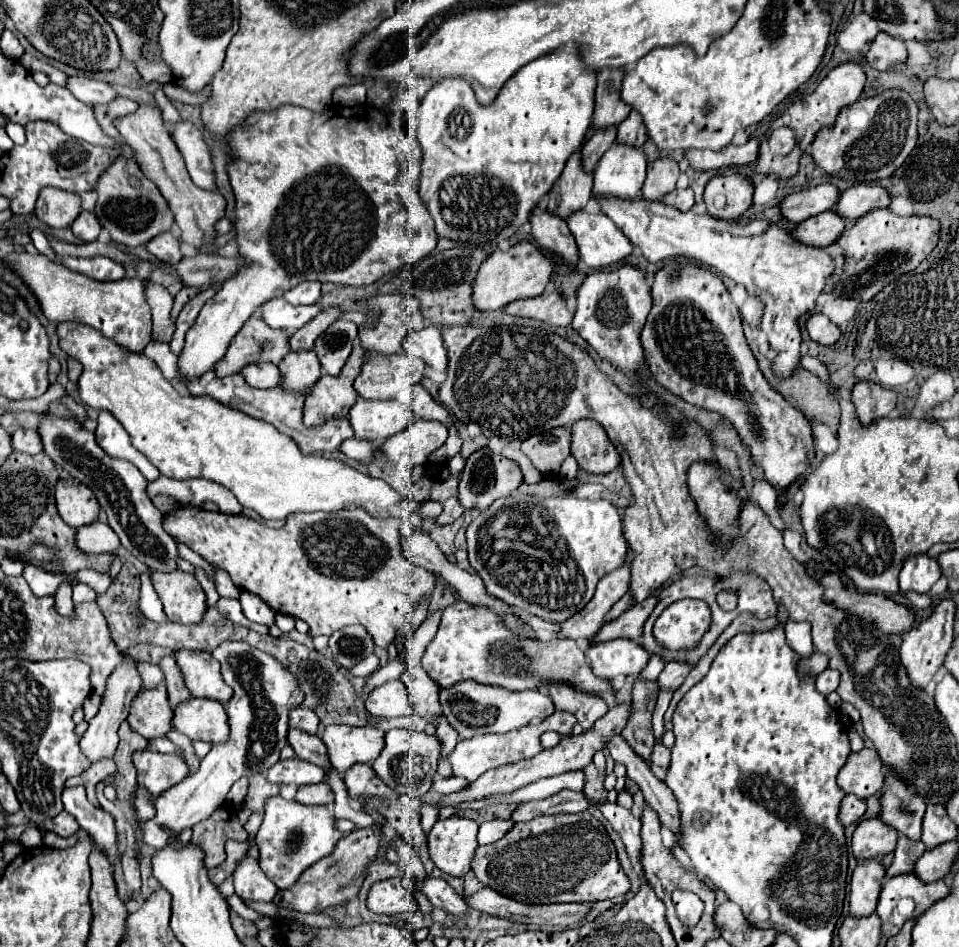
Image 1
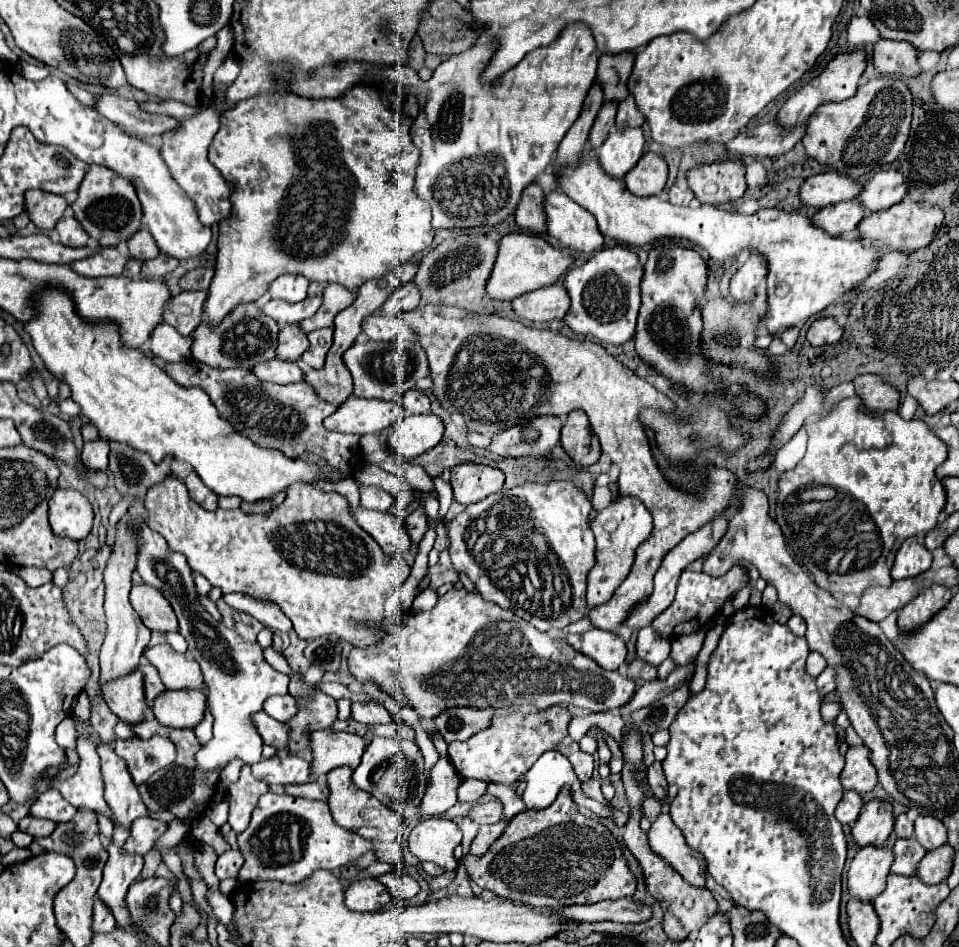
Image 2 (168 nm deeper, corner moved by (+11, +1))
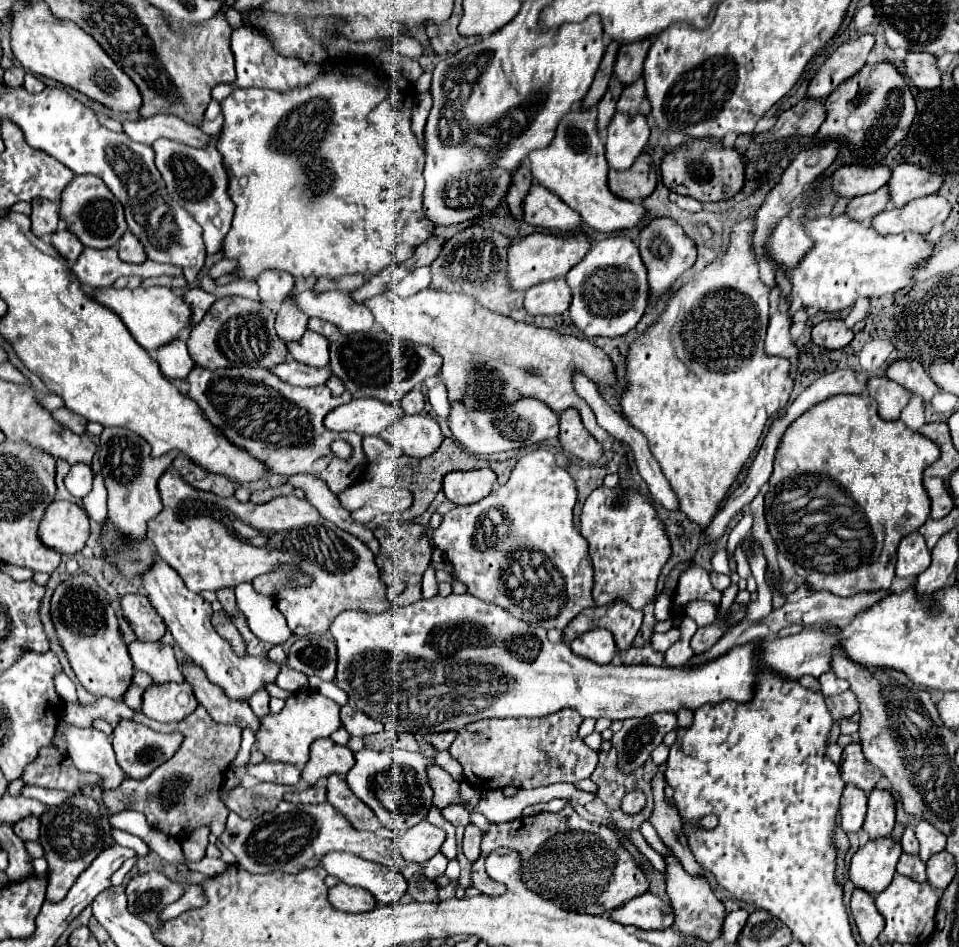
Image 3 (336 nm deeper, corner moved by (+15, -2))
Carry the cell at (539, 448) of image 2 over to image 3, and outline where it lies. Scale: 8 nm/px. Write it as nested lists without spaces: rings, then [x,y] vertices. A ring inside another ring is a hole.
[[[518,399],[512,405],[494,407],[494,409],[482,409],[482,407],[468,409],[462,401],[452,401],[448,427],[454,439],[468,453],[490,455],[490,453],[502,453],[510,449],[536,445],[546,439],[558,437],[558,413],[554,413],[548,405],[544,405],[538,399]]]

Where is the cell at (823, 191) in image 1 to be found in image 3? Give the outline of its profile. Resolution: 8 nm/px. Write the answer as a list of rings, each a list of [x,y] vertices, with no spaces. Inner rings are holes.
[[[880,163],[874,165],[850,165],[840,167],[830,175],[830,183],[840,197],[860,197],[866,193],[878,191],[882,185],[888,183],[892,175],[890,167]]]

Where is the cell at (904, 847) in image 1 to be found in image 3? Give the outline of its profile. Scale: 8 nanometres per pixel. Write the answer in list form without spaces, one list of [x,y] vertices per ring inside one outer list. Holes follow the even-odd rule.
[[[902,853],[900,861],[898,861],[898,869],[900,875],[910,877],[912,881],[926,881],[926,865],[920,861],[920,857],[912,857],[908,853]]]

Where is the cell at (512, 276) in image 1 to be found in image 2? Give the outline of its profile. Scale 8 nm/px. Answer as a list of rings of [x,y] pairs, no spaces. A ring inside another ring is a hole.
[[[514,232],[500,240],[500,248],[496,254],[496,262],[492,268],[492,274],[486,282],[486,290],[490,298],[496,300],[514,300],[516,296],[522,296],[526,292],[544,288],[554,284],[560,276],[564,276],[566,268],[574,262],[572,256],[566,256],[564,252],[552,248],[542,236]]]

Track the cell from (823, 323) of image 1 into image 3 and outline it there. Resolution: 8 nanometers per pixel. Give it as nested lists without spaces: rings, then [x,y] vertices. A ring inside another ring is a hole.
[[[826,319],[812,329],[812,341],[824,349],[842,349],[854,339],[854,331],[840,319]]]

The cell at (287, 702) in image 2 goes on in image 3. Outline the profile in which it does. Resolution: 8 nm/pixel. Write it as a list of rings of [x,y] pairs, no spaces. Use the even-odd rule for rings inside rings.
[[[258,689],[256,695],[248,697],[248,705],[250,705],[250,709],[252,709],[258,717],[268,715],[268,701],[270,701],[270,695],[268,695],[264,689]]]

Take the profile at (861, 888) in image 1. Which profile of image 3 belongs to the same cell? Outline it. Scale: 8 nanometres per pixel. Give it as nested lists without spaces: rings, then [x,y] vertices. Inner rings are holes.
[[[892,837],[868,841],[854,853],[848,875],[856,887],[876,895],[890,885],[900,855],[902,845]]]

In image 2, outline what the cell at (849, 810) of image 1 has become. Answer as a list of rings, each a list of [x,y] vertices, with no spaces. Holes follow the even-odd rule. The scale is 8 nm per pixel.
[[[848,790],[848,792],[844,792],[844,796],[836,808],[836,820],[840,824],[854,824],[860,810],[862,810],[862,796],[854,790]]]

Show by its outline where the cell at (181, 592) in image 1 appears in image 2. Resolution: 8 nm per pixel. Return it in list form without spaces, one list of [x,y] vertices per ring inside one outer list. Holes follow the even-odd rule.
[[[138,584],[130,592],[130,600],[142,622],[156,632],[178,630],[176,614],[172,614],[170,602],[160,594],[160,590],[152,590],[148,584]]]

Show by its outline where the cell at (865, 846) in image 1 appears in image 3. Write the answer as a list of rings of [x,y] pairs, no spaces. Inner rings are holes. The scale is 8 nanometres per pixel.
[[[874,789],[868,799],[868,813],[862,829],[870,835],[870,839],[880,839],[892,833],[894,821],[896,821],[896,801],[892,793],[884,789]]]

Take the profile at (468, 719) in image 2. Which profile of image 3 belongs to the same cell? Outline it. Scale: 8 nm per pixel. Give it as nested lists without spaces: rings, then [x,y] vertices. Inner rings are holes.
[[[446,731],[446,733],[434,733],[432,735],[432,747],[436,751],[446,751],[450,747],[450,743],[454,741],[456,733],[454,731]]]

